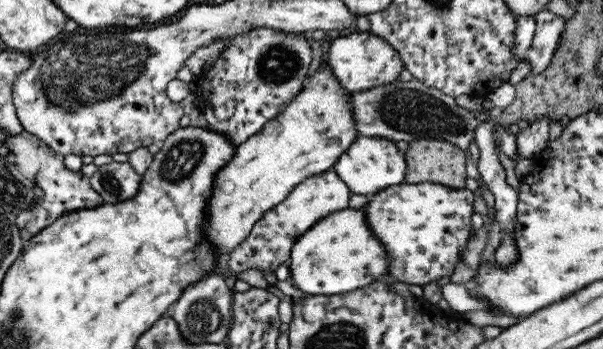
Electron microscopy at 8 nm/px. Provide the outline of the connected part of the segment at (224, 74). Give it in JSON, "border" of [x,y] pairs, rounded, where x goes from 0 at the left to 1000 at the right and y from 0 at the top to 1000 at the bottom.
{"border":[[[426,77],[386,103],[378,129],[368,138],[358,178],[330,218],[327,275],[337,287],[343,367],[370,387],[390,424],[444,344],[454,341],[498,261],[509,189],[519,172],[509,106],[504,95],[466,92],[443,77]]]}

